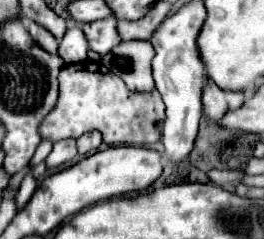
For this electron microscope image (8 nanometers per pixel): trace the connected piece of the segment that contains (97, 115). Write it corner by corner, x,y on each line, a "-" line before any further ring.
95,62
69,64
59,74
59,102
43,120
41,134
53,142
79,138
83,132
99,130
107,146
149,146
159,140
157,124
165,120
165,104
157,90
153,94
129,92
115,74
95,70

